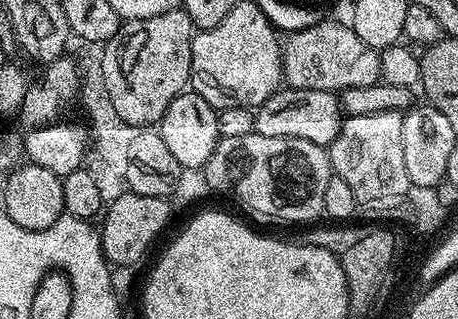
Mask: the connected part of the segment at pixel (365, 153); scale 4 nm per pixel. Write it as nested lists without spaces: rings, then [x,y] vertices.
[[[381,111],[377,115],[357,115],[356,117],[347,117],[343,122],[341,131],[337,139],[333,139],[329,146],[331,154],[332,174],[345,183],[349,183],[356,202],[363,202],[369,199],[406,198],[411,192],[413,186],[405,171],[404,162],[404,144],[402,142],[402,121],[404,114],[400,111]]]

